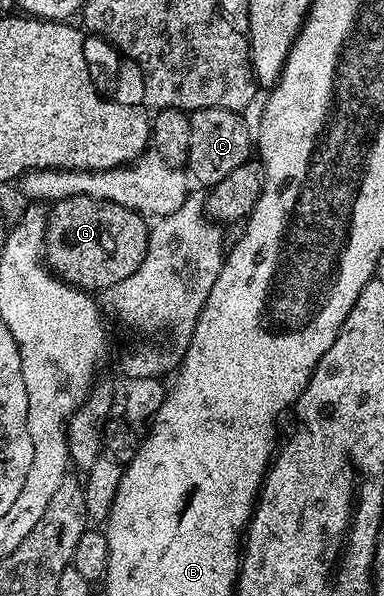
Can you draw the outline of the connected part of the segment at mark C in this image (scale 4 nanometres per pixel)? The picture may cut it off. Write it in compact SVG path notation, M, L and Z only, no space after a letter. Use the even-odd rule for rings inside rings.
M217 107L197 109L190 113L188 140L188 175L198 181L200 187L212 188L226 178L227 174L237 172L249 154L253 152L253 134L240 113Z

